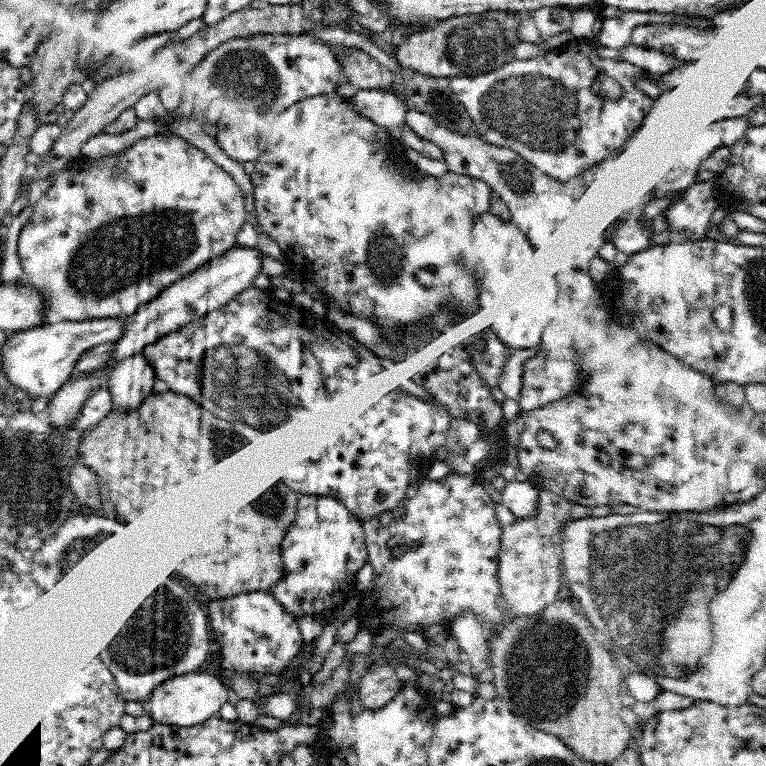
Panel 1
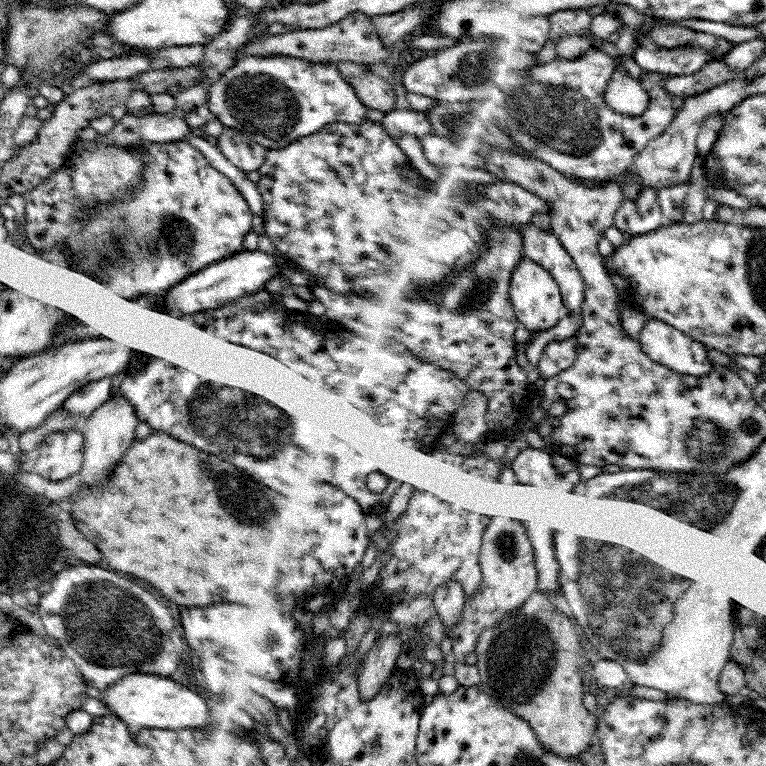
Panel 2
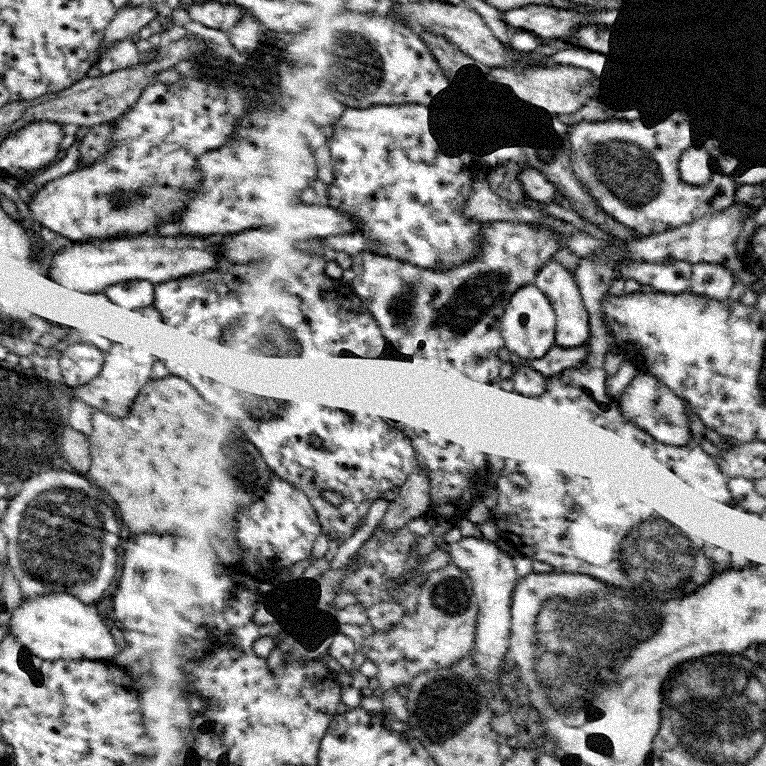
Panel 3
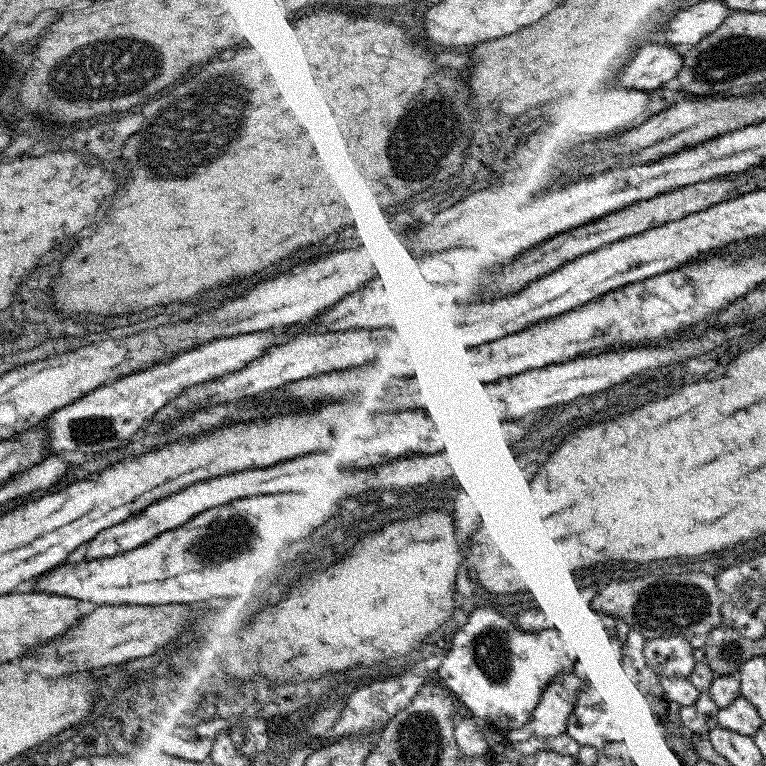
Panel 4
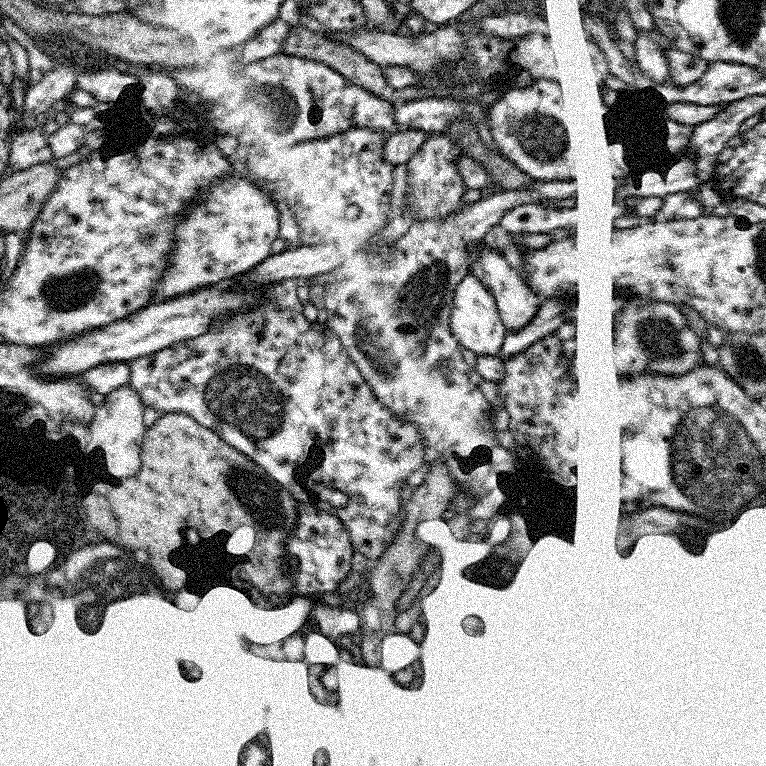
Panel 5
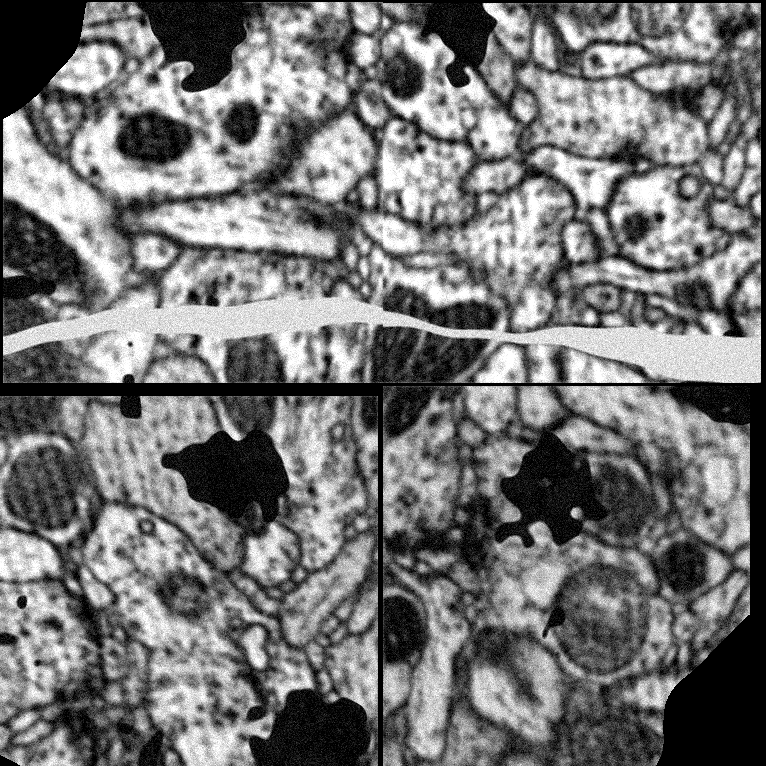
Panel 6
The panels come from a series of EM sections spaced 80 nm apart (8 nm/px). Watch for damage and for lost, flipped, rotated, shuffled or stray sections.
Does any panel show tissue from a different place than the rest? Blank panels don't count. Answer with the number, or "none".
4

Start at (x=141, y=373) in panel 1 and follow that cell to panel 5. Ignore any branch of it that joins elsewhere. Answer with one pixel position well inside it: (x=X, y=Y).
(x=117, y=432)

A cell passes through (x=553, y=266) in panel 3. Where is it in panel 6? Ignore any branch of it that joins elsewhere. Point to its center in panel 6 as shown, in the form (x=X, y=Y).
(x=539, y=406)

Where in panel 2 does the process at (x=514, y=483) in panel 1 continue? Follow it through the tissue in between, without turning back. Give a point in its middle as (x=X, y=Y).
(x=534, y=466)

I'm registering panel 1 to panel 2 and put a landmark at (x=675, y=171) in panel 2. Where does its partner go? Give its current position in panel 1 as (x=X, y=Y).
(x=678, y=195)

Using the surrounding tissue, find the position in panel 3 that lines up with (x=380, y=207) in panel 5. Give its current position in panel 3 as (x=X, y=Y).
(x=445, y=202)

